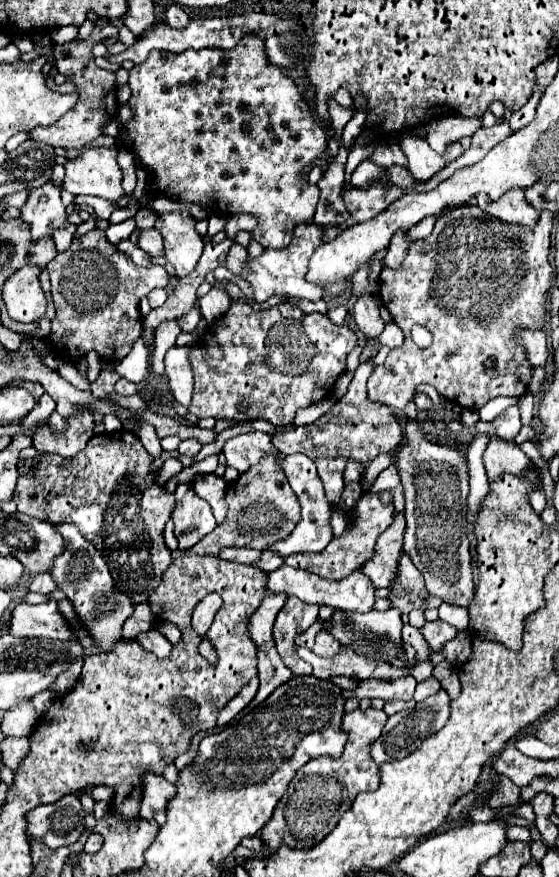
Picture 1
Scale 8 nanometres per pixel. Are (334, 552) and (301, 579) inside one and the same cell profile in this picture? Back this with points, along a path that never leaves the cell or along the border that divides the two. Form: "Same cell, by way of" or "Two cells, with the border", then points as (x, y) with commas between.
Two cells, with the border (285, 563), (294, 568), (313, 572), (320, 576), (320, 578), (329, 581), (343, 580), (345, 577), (350, 576), (352, 572), (361, 570)

